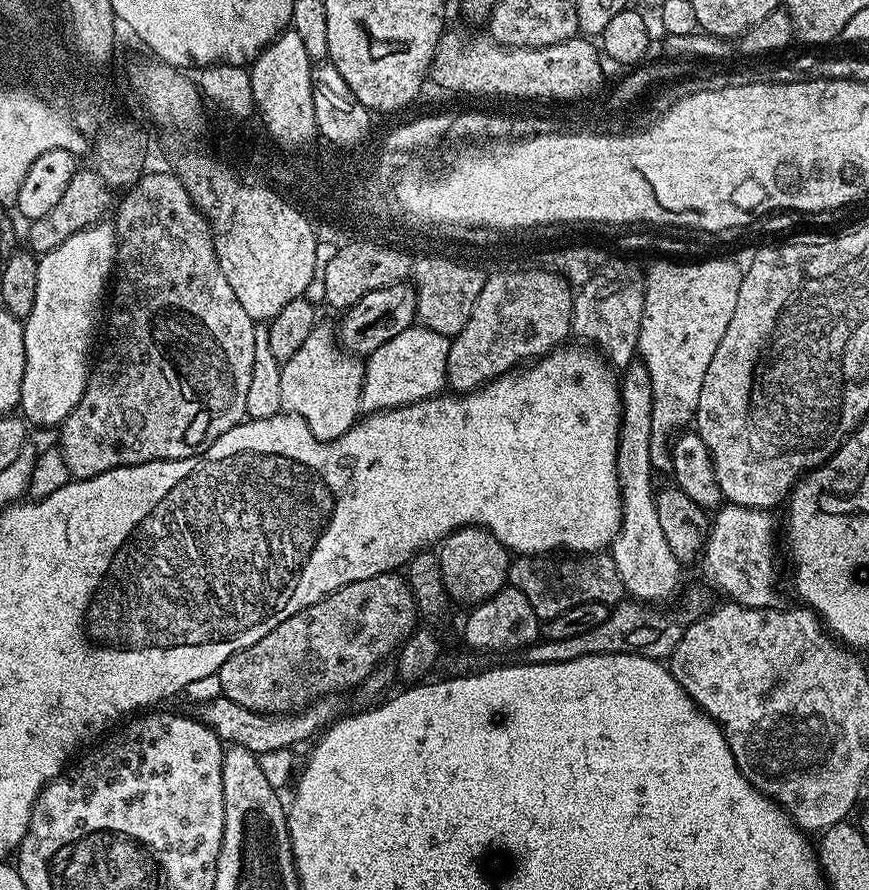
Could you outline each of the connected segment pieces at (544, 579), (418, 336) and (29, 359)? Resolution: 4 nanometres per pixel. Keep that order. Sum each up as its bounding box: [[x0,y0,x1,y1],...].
[[508,550,626,622],[360,326,451,413],[18,222,116,428]]

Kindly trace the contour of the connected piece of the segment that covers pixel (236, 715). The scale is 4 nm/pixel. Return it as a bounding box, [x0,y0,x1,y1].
[202,694,350,757]

